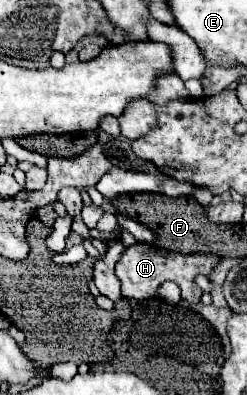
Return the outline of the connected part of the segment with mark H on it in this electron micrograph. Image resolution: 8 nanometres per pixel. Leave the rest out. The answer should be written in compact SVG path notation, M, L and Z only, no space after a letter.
M136 243L128 247L120 261L116 263L116 277L122 281L122 295L132 297L132 299L150 299L156 295L156 289L164 281L174 281L182 289L182 299L198 303L202 291L194 285L196 275L208 275L214 265L218 263L216 255L184 255L184 253L174 253L174 251L164 251L154 245L144 245Z

